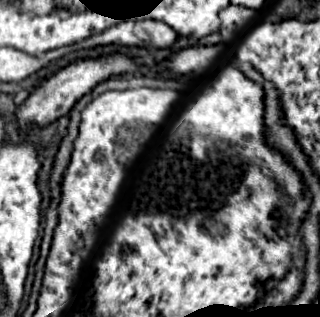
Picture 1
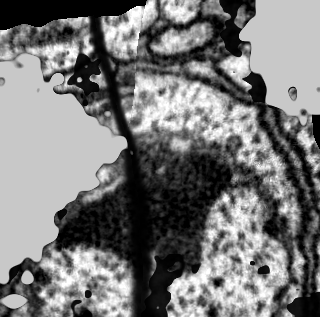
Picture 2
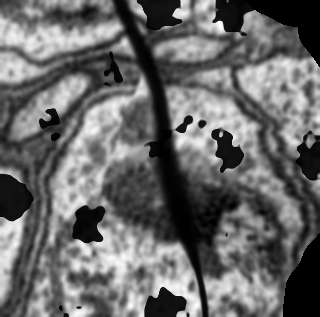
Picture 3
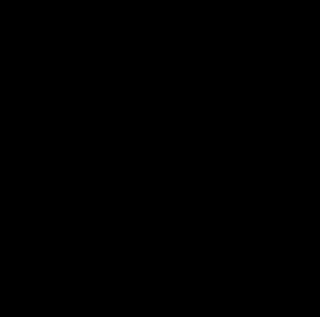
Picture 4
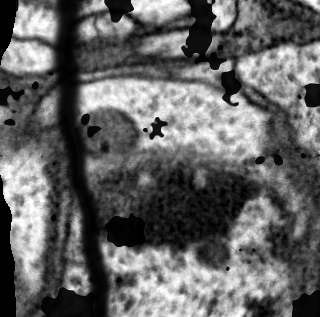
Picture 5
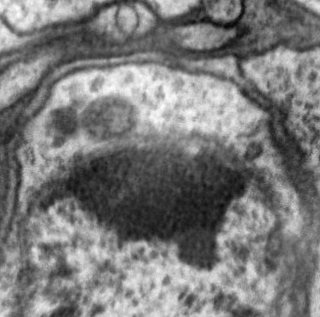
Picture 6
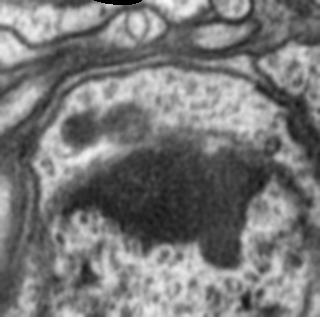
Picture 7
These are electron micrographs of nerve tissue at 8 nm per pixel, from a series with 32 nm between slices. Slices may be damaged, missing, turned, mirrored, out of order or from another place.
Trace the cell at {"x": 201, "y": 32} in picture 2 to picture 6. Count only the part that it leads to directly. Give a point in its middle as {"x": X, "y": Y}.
{"x": 197, "y": 36}

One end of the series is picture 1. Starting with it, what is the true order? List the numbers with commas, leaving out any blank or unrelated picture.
1, 5, 3, 6, 7, 2

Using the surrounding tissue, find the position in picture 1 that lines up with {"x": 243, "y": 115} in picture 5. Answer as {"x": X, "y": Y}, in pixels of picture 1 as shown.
{"x": 240, "y": 88}

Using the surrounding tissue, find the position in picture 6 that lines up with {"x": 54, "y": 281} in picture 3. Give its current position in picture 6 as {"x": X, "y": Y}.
{"x": 27, "y": 250}

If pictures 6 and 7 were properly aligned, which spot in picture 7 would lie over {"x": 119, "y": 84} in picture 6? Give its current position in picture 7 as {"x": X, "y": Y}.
{"x": 133, "y": 89}

